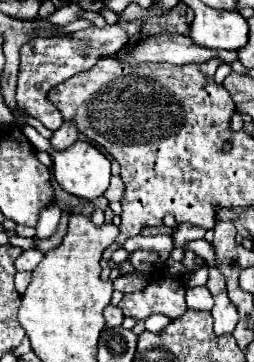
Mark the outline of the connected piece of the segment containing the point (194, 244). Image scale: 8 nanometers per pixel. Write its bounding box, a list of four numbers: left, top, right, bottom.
[183,239,216,267]

